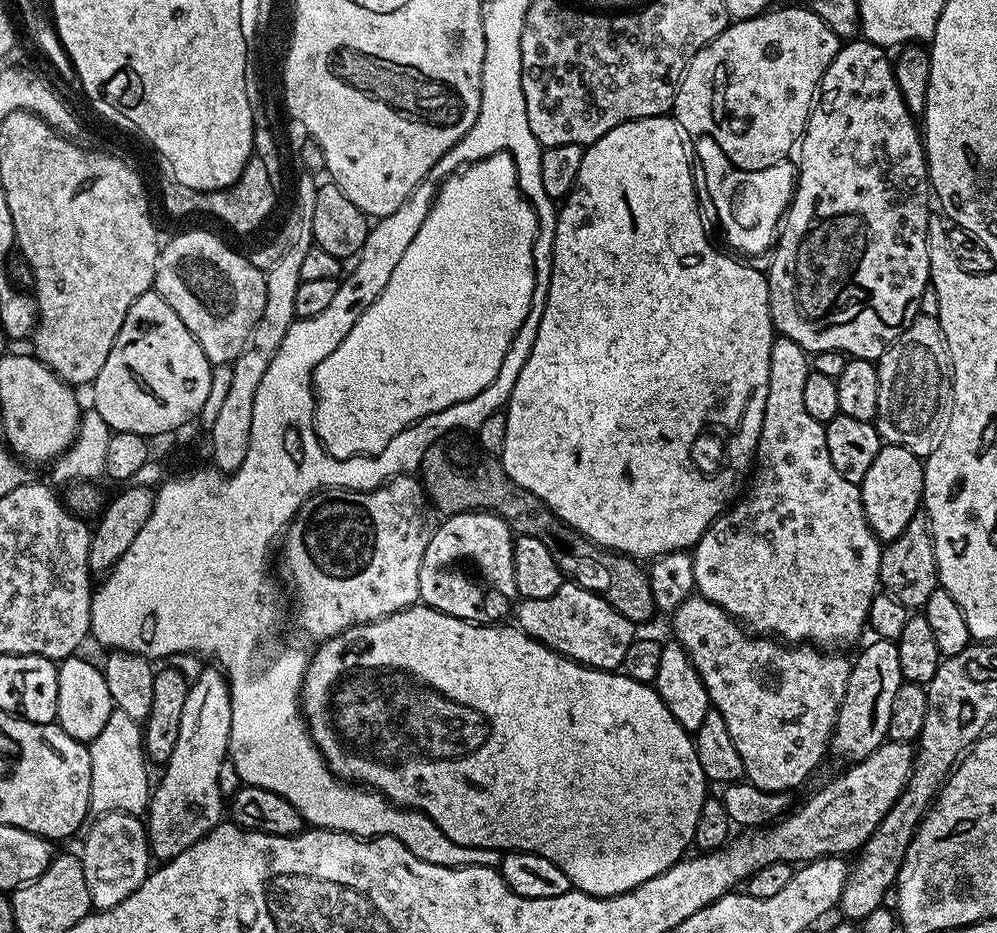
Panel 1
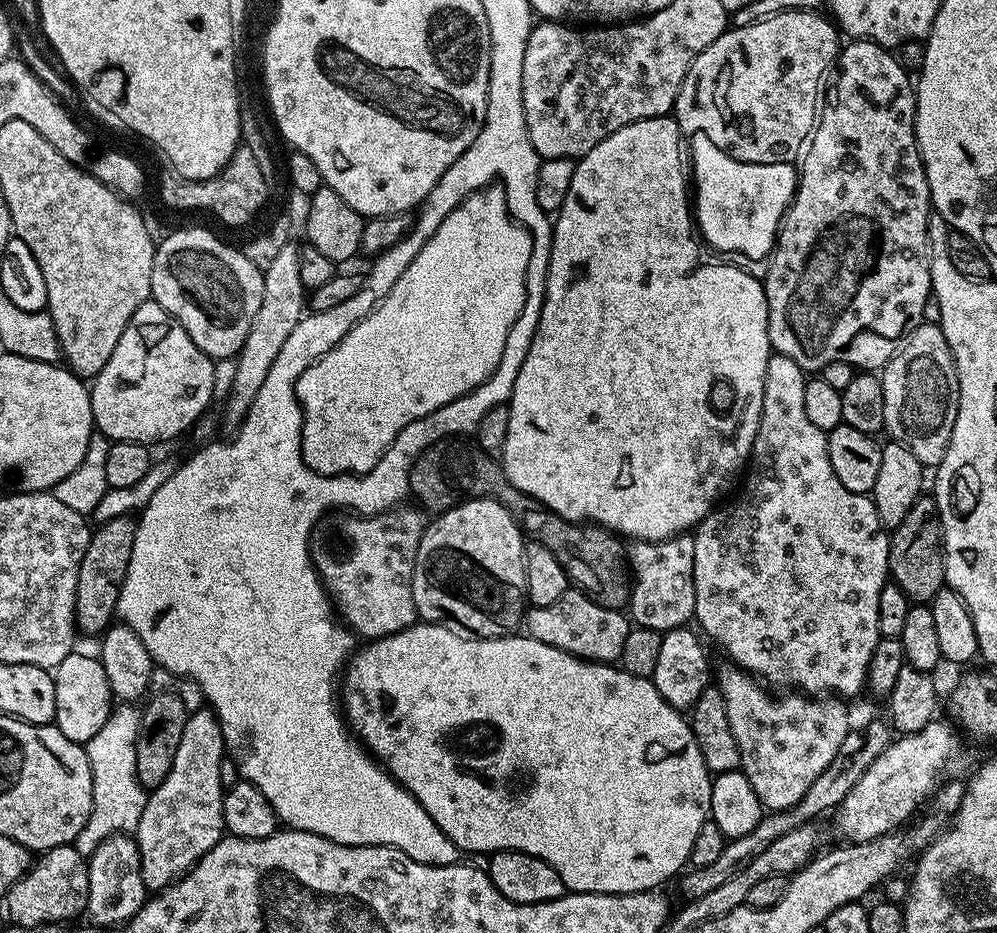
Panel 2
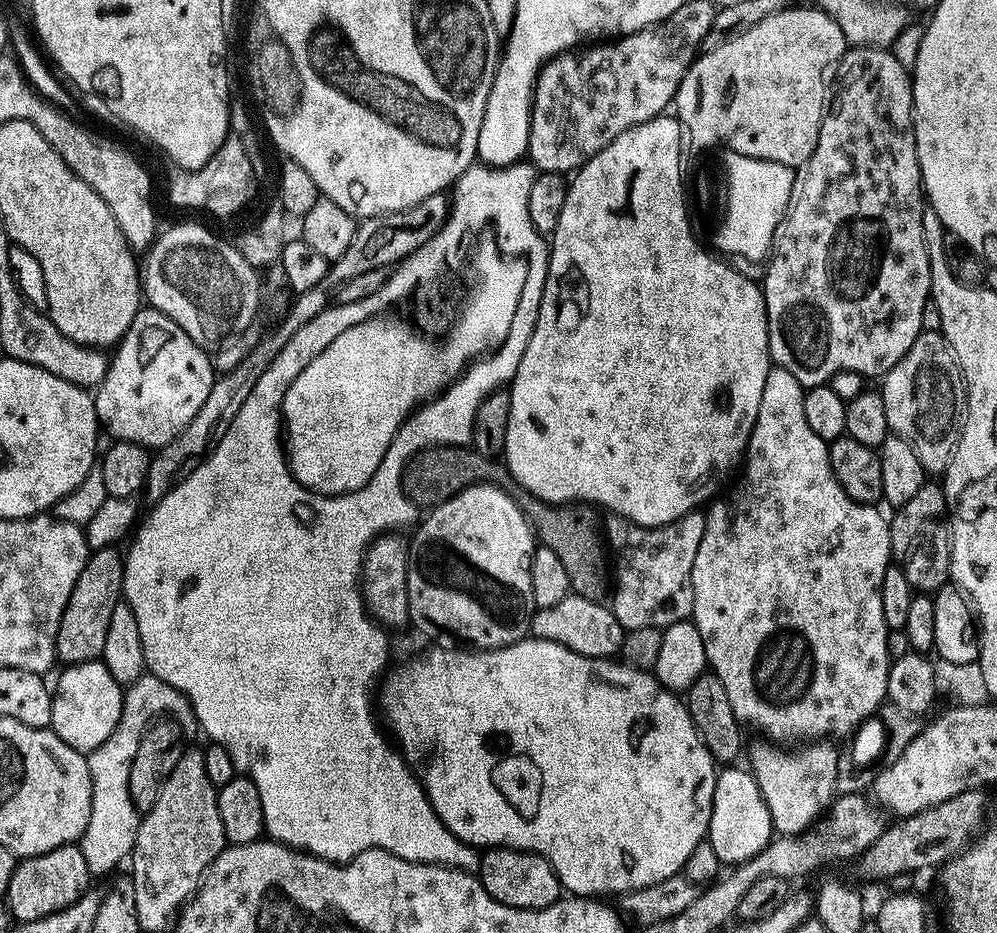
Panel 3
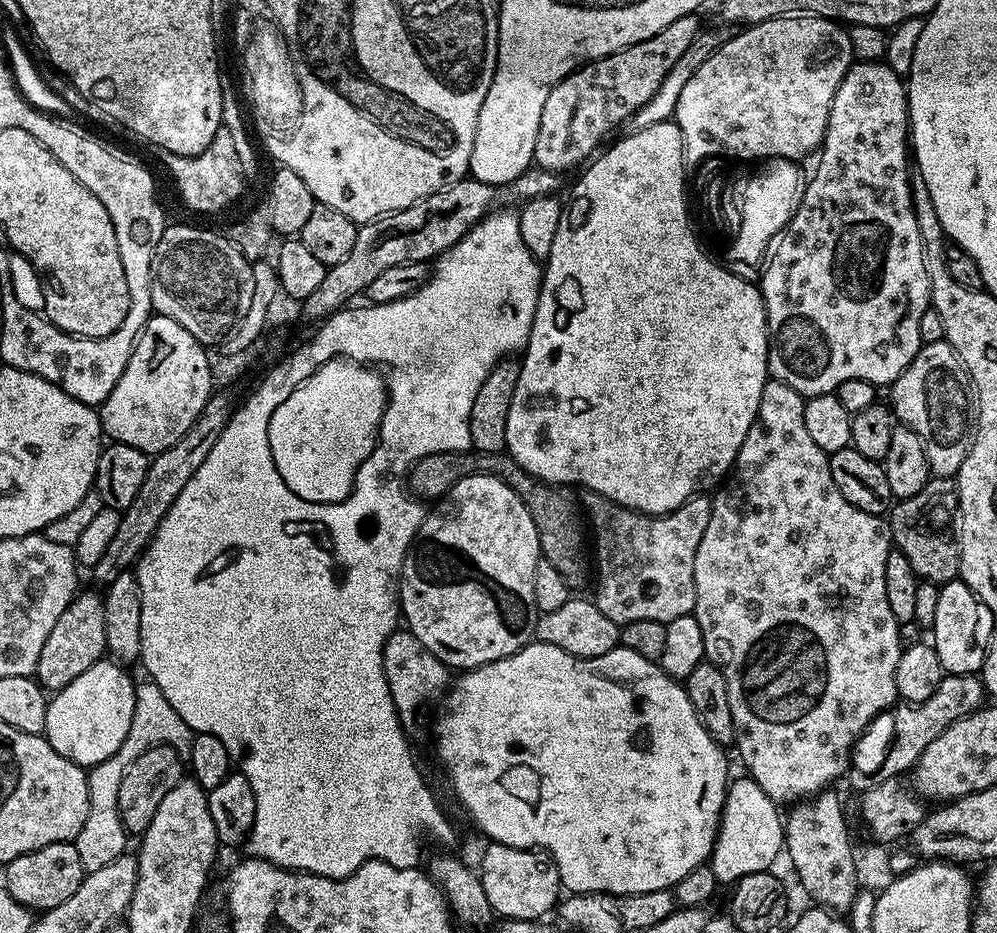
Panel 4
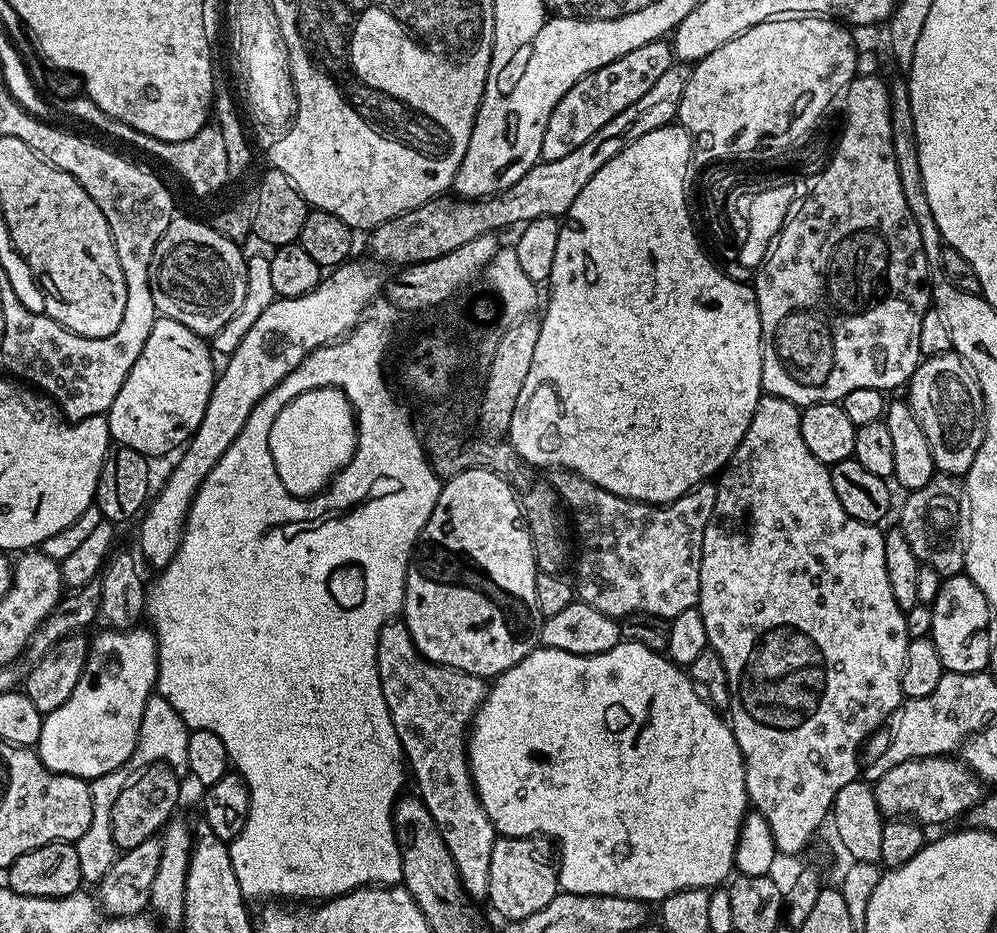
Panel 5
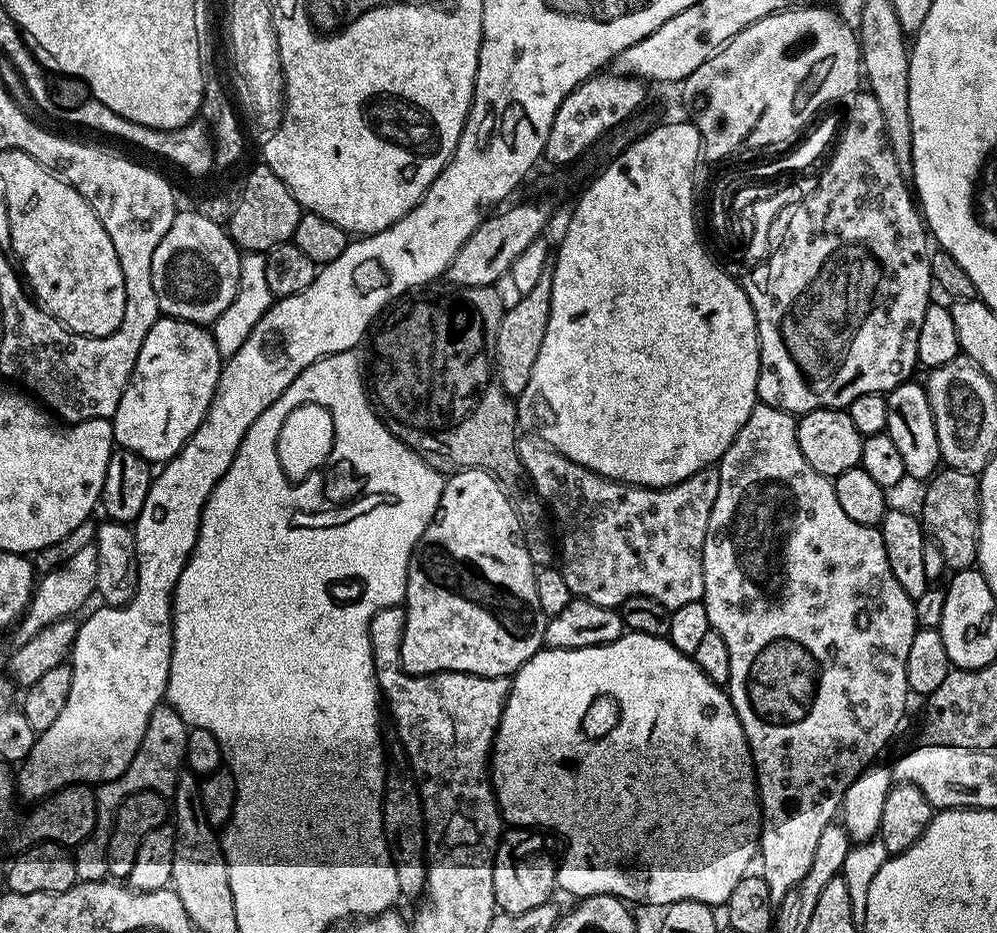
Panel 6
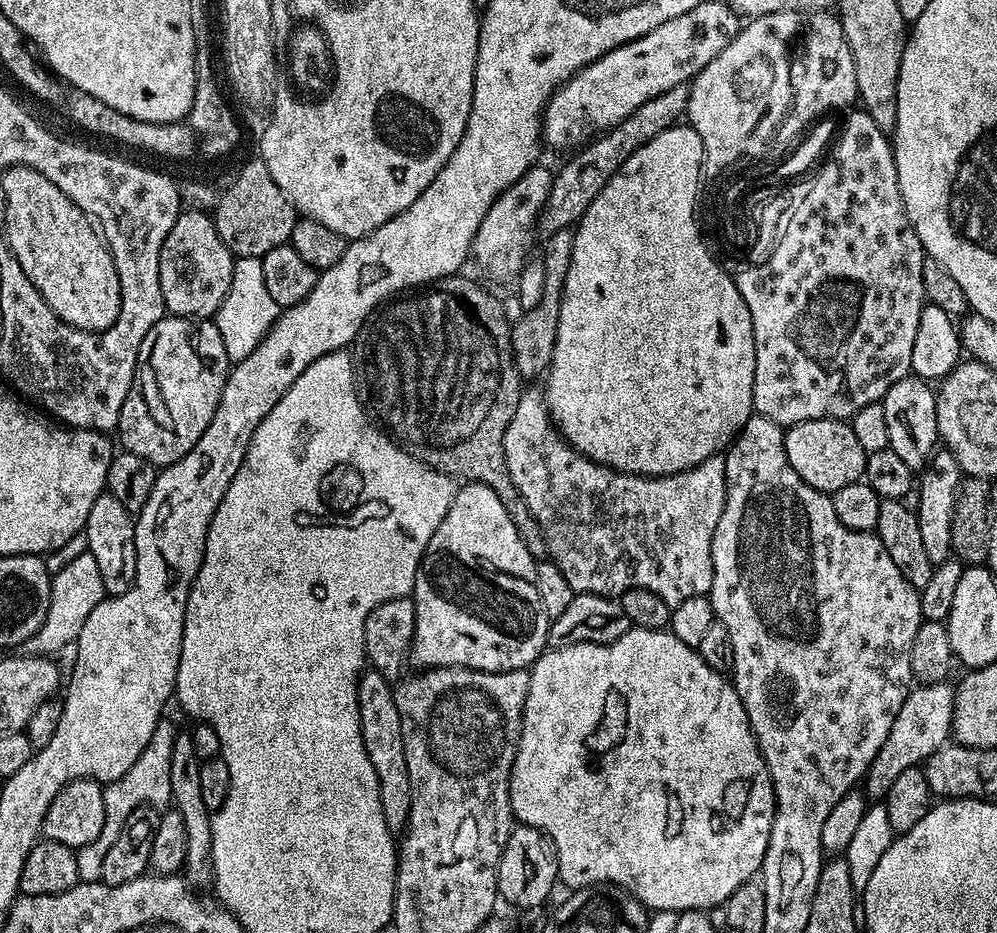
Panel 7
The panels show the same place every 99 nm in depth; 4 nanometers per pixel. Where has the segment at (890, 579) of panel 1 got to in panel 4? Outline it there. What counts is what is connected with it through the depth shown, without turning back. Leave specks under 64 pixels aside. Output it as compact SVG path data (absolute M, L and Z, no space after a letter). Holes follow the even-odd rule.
M948 478L929 479L918 494L896 500L890 509L890 531L895 551L906 554L914 574L921 581L937 586L960 575L960 542L954 521L958 516L956 485Z

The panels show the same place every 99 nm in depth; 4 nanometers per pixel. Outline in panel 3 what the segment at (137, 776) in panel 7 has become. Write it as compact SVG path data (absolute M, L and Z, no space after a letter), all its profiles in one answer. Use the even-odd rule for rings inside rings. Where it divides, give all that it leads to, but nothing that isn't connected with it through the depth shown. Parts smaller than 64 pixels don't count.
M151 674L139 676L124 688L122 718L118 718L114 734L110 734L102 746L87 753L92 787L90 822L86 822L86 830L80 835L78 843L82 858L86 858L89 877L104 876L112 871L115 873L115 868L131 857L142 816L130 798L130 762L134 762L134 754L138 754L138 742L142 742L142 734L146 734L153 720L164 717L181 721L188 730L197 727L196 715L190 702L181 692L174 690L170 682L162 682L162 678Z

